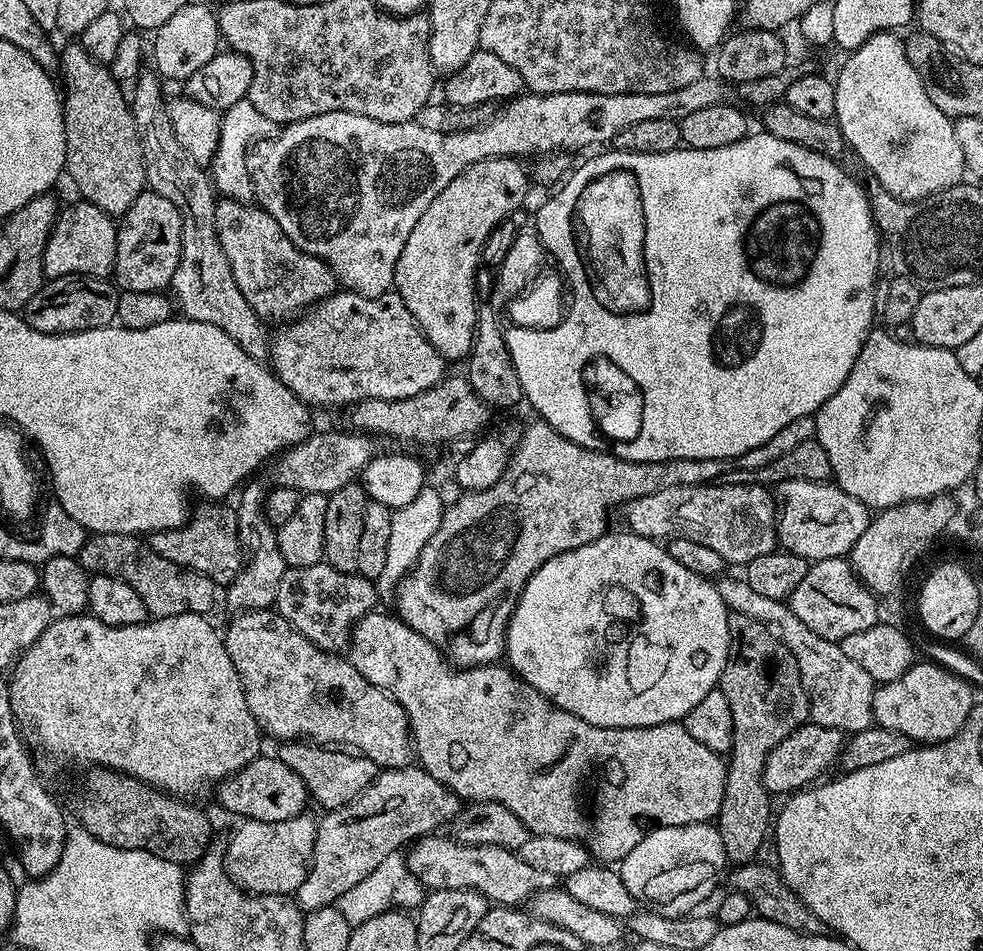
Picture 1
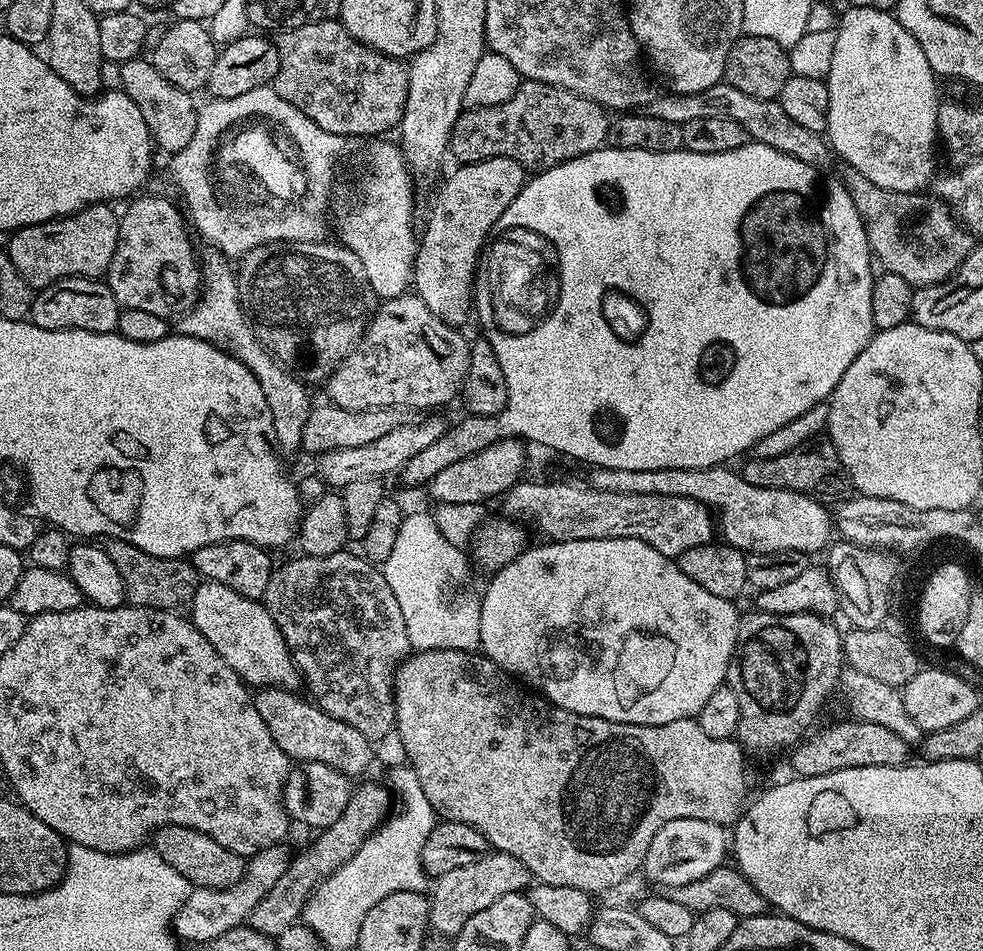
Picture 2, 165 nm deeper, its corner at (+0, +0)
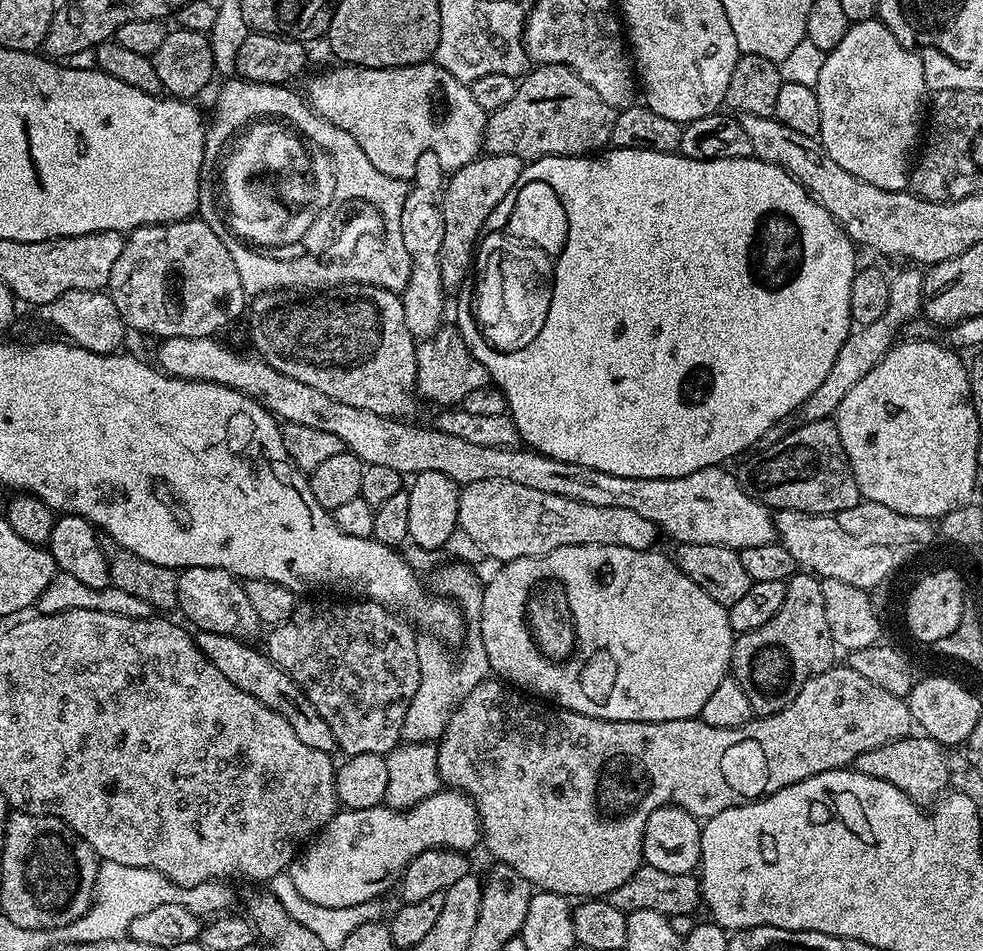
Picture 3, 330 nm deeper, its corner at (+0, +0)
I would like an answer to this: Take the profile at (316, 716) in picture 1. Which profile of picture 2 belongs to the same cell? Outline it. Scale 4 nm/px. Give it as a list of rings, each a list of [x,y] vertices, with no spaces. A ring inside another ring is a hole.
[[[204,580],[196,587],[196,593],[190,605],[190,619],[192,625],[208,639],[210,646],[214,646],[218,654],[222,654],[222,658],[226,658],[229,666],[239,674],[241,680],[253,689],[279,686],[296,690],[301,687],[302,677],[296,668],[292,652],[286,646],[286,638],[282,638],[282,630],[278,630],[274,618],[261,601],[246,598],[230,586],[222,586],[213,580]]]

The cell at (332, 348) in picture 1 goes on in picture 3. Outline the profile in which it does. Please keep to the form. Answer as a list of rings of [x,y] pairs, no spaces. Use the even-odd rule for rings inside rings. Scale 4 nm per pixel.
[[[441,326],[438,331],[416,345],[416,391],[436,406],[463,405],[466,394],[489,387],[486,366],[474,358],[472,351],[454,326]]]

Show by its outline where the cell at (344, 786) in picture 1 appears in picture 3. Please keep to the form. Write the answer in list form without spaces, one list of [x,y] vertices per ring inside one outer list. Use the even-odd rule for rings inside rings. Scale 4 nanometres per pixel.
[[[197,631],[194,639],[198,650],[214,662],[214,667],[222,673],[238,690],[250,694],[250,698],[258,698],[262,706],[274,710],[274,714],[279,714],[286,723],[294,730],[303,744],[311,746],[313,750],[322,750],[329,754],[337,751],[336,739],[330,726],[326,726],[326,718],[318,714],[318,710],[306,698],[306,694],[300,689],[290,677],[284,673],[263,651],[251,648],[248,640],[240,640],[237,636],[227,636],[226,634],[214,634],[213,632]]]

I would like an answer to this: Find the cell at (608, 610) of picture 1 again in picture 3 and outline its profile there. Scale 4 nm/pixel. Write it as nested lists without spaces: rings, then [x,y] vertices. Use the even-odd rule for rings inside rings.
[[[562,546],[558,550],[550,550],[550,554],[545,556],[523,556],[501,563],[497,568],[492,581],[484,584],[478,627],[489,669],[501,681],[515,686],[521,693],[531,694],[541,701],[586,714],[590,718],[630,722],[690,720],[699,717],[702,706],[706,706],[706,698],[710,698],[718,682],[729,675],[734,633],[728,621],[728,609],[714,602],[714,598],[710,598],[702,586],[690,582],[671,555],[663,556],[660,550],[630,550],[626,546]]]

